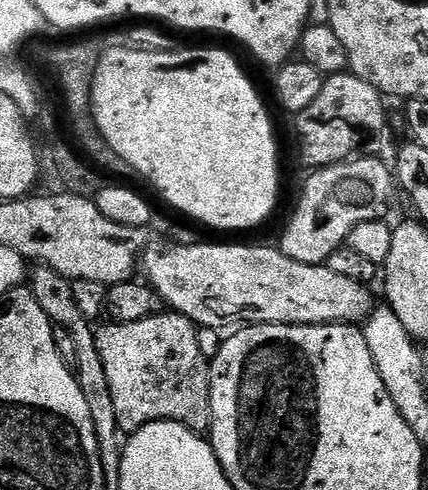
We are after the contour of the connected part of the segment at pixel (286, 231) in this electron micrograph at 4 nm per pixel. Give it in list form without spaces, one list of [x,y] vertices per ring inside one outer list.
[[[359,154],[328,168],[316,168],[303,184],[303,193],[277,240],[277,246],[293,262],[326,265],[338,248],[346,245],[351,231],[361,222],[384,219],[397,193],[392,169],[375,154]]]

